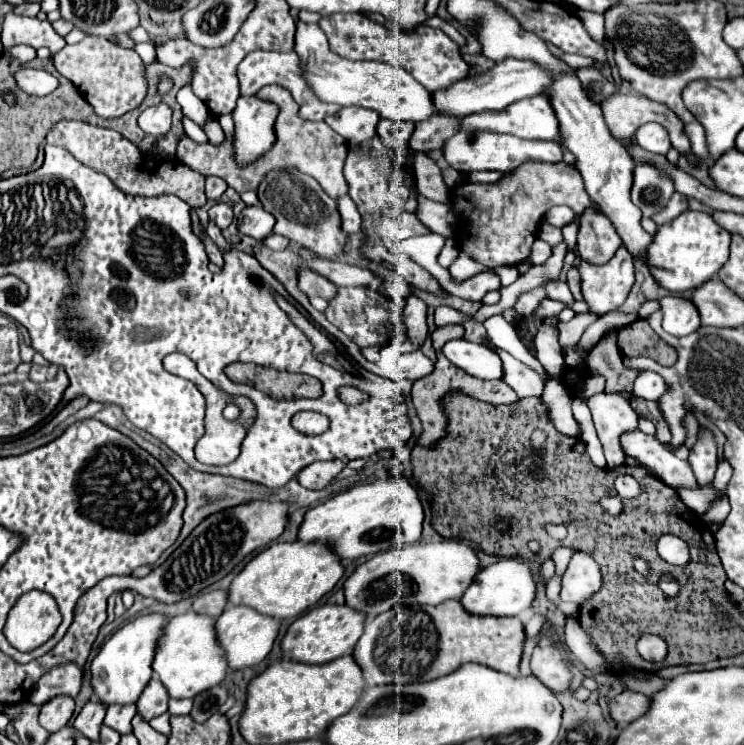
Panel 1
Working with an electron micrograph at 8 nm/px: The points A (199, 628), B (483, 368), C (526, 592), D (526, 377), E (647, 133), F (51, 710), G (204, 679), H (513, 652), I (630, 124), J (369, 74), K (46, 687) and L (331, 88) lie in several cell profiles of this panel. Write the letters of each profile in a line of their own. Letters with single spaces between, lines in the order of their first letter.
A G
B
C
D
E
F
H
I
J L
K

